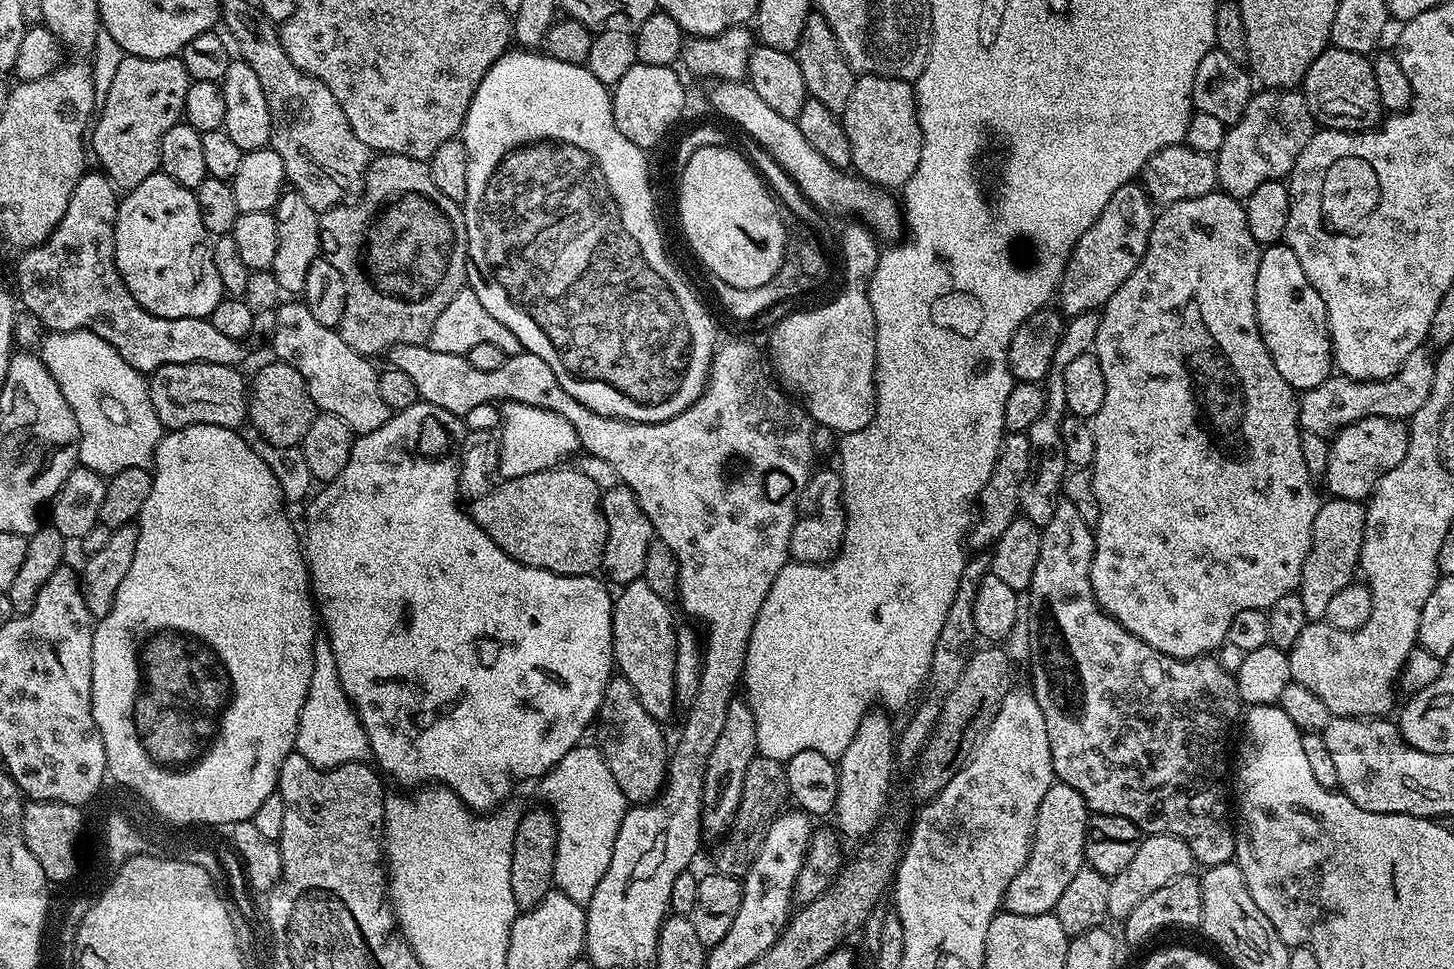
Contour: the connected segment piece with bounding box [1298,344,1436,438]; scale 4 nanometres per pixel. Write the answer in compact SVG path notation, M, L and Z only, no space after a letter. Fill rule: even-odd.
M1420 345L1409 355L1406 362L1402 364L1398 371L1390 379L1384 380L1354 380L1348 376L1334 374L1318 386L1307 389L1299 399L1300 412L1299 420L1301 429L1305 433L1310 433L1325 438L1333 437L1346 425L1352 425L1355 421L1360 421L1366 417L1392 417L1395 420L1408 420L1412 415L1425 405L1433 388L1433 378L1436 373L1435 357L1431 356L1427 345Z

